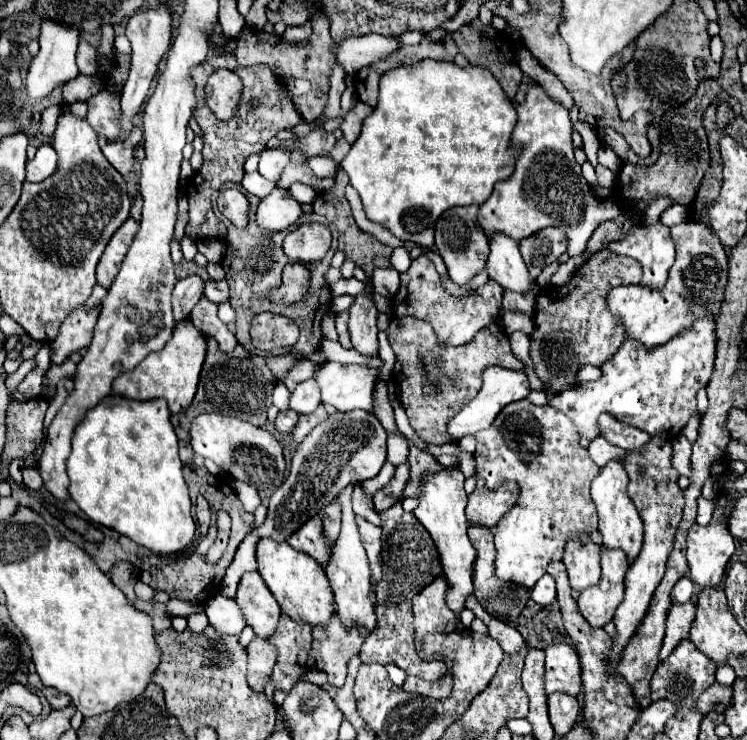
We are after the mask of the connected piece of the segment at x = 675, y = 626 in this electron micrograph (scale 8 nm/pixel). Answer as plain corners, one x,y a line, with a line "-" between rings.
688,603
688,605
672,605
668,609
668,617
666,617
666,635
664,635
664,643
660,649
660,659
666,659
674,647
682,641
682,637
688,637
688,631
692,627
696,615
696,605

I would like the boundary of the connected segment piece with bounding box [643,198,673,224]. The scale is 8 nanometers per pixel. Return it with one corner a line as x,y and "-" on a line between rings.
663,198
650,204
645,211
644,223
656,224
659,221
660,215
669,207
673,205
672,201

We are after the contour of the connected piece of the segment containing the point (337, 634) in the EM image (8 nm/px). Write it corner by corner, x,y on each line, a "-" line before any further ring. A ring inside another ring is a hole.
338,615
332,617
328,627
314,627
310,659
314,659
312,669
328,675
332,687
340,687
346,681
346,663
350,657
360,653
360,645
368,635
358,627
342,627

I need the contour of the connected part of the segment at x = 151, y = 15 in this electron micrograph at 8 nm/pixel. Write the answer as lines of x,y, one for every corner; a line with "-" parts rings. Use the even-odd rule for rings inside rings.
158,5
148,11
140,11
128,19
126,25
126,37
132,43
132,61
130,61
130,75
122,89
122,113
128,119
134,119
146,99
146,93
150,89
150,83
158,71
158,63
162,61
164,53
170,47
172,39
172,11
168,5

